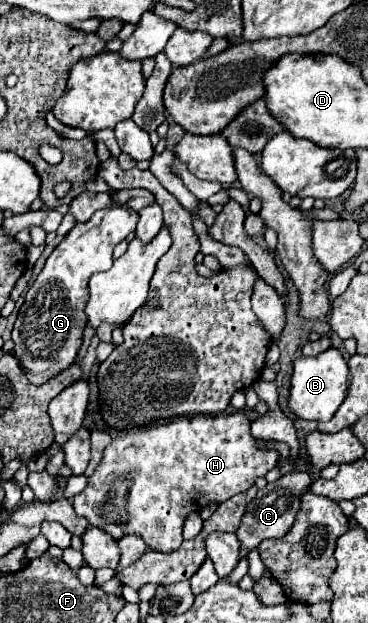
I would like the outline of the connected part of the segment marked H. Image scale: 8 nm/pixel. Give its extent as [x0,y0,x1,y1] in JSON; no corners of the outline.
[73,411,279,553]

